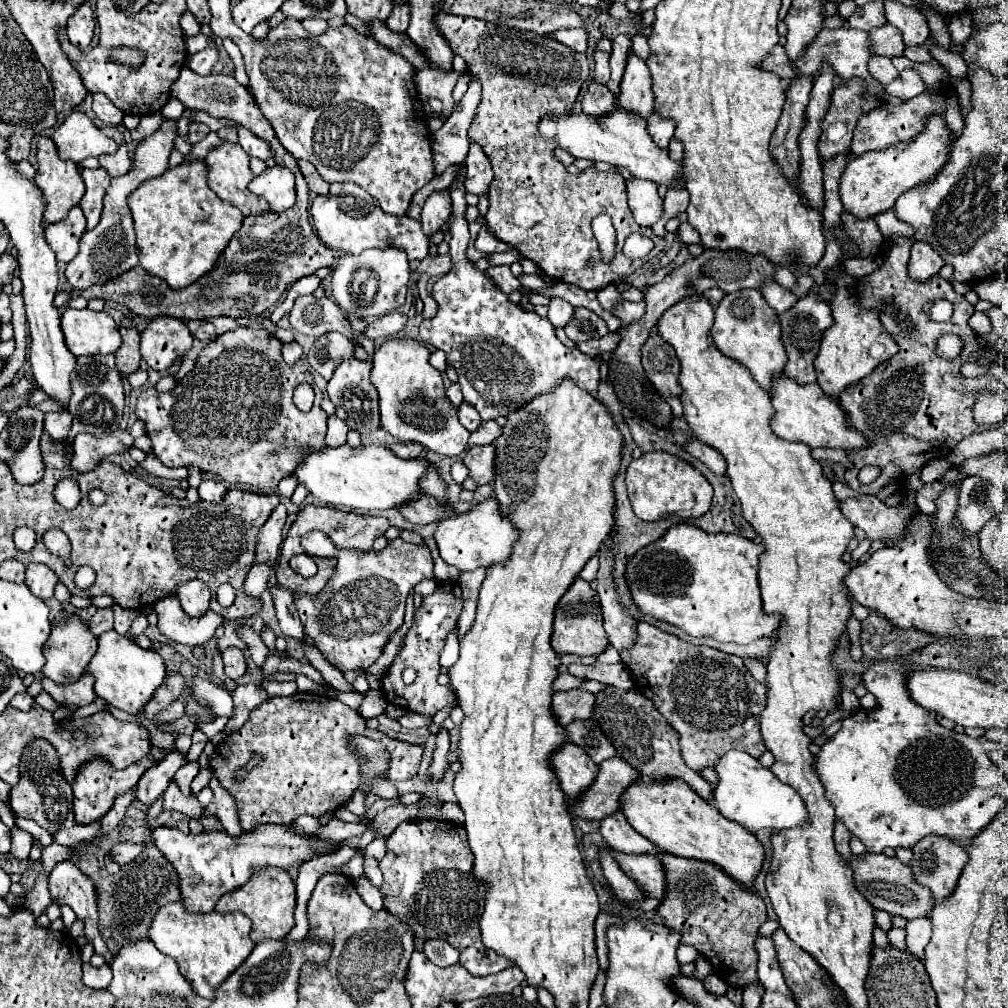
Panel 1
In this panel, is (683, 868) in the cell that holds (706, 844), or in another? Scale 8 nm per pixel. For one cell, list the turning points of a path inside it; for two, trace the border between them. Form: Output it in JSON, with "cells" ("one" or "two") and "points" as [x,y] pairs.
{"cells":"two","points":[[659,852],[712,862],[714,865],[718,865],[719,868],[724,869],[730,877],[739,881],[744,887],[753,888]]}

